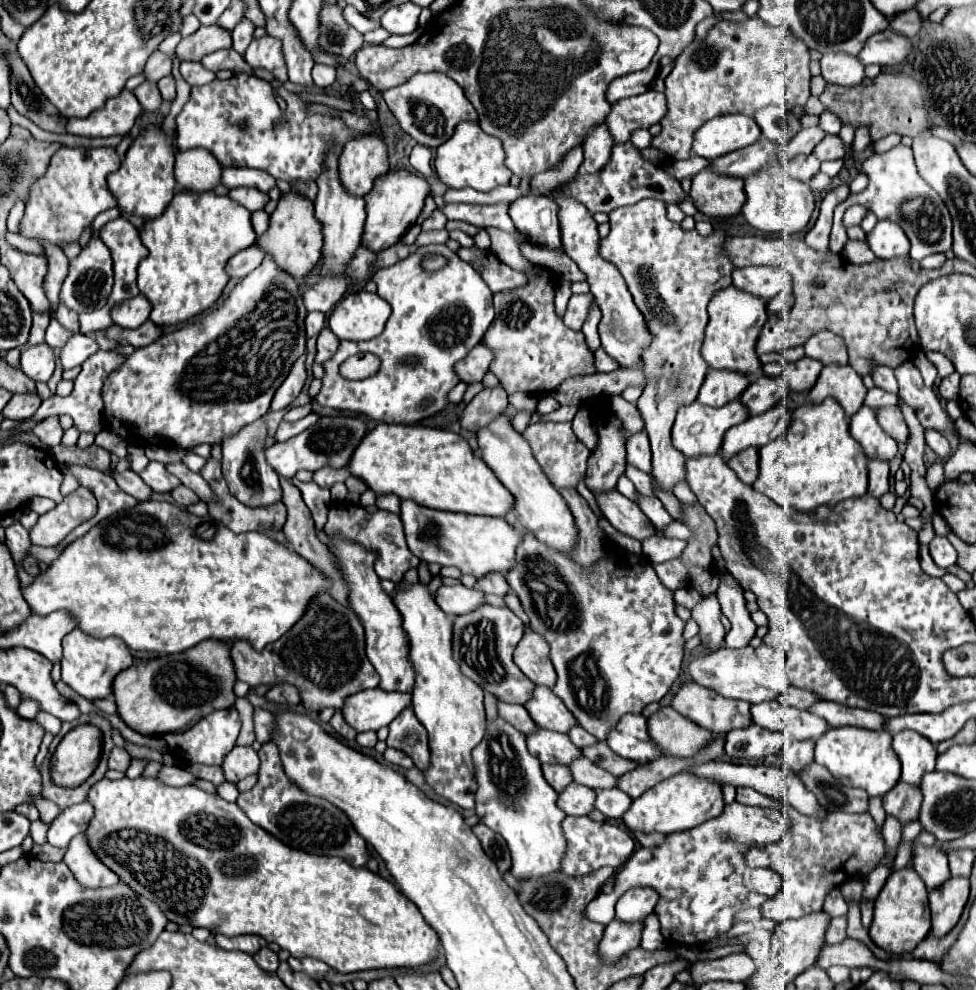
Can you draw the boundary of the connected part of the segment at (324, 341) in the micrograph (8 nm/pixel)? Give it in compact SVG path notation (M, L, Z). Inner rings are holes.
M323 328L319 338L317 338L317 358L315 358L315 362L319 362L319 364L327 362L337 352L337 348L339 348L339 338L329 328Z

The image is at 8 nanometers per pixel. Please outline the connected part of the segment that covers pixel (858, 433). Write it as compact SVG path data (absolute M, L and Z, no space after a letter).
M863 406L851 418L849 432L861 444L863 452L867 452L867 458L889 462L897 454L897 442L875 422L875 410L869 406Z

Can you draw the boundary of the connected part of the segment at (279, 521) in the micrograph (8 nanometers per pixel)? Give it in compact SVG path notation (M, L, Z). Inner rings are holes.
M211 456L201 468L201 476L207 480L207 484L211 486L217 498L207 502L209 514L219 522L223 522L229 530L239 534L239 532L251 532L251 530L263 532L267 528L275 528L275 530L283 528L285 516L287 516L283 502L261 506L261 508L251 508L241 504L239 500L235 500L235 496L229 494L227 482L221 476L221 464Z

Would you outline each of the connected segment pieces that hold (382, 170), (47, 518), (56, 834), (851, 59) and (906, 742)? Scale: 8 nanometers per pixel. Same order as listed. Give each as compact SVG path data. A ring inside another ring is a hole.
M363 136L347 142L339 156L339 180L351 196L365 196L375 178L389 172L387 148L381 136Z
M83 486L77 488L75 492L71 492L69 496L65 496L63 502L59 502L51 512L47 512L47 514L43 514L39 518L39 522L31 530L33 544L37 544L37 546L57 546L71 530L75 530L79 524L83 524L83 522L87 522L89 518L95 516L93 508L97 508L95 496L91 492L87 492L87 488L83 488Z
M81 802L75 806L65 808L51 824L47 830L47 842L57 846L57 848L67 848L69 840L77 836L79 832L87 830L89 820L93 818L93 806L89 802Z
M831 52L821 58L821 74L827 82L851 86L865 78L865 66L857 56L847 52Z
M901 730L893 736L893 748L901 760L903 772L901 778L907 784L919 784L925 772L935 770L937 750L935 744L929 742L915 730Z

